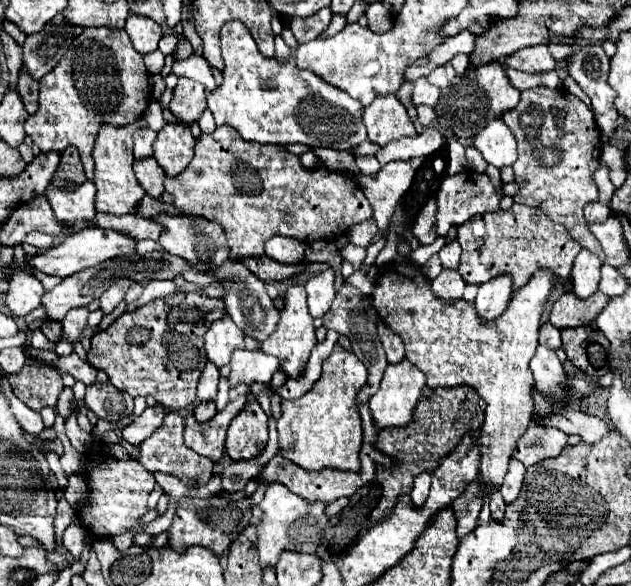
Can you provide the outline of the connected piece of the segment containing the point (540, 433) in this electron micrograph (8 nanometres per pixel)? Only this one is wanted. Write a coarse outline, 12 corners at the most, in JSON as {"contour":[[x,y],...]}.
{"contour":[[531,422],[513,456],[525,466],[555,458],[563,430]]}

